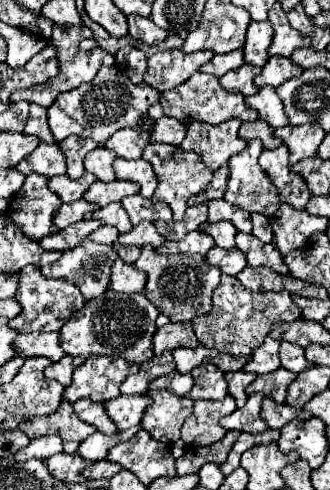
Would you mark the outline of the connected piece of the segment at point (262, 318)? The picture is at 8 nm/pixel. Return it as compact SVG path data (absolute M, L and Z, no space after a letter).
M221 274L221 284L213 294L213 306L209 314L197 316L193 320L195 336L205 348L215 348L231 356L249 356L261 346L263 338L279 324L293 322L301 316L299 306L291 300L287 290L283 292L253 292L247 290L235 276Z

